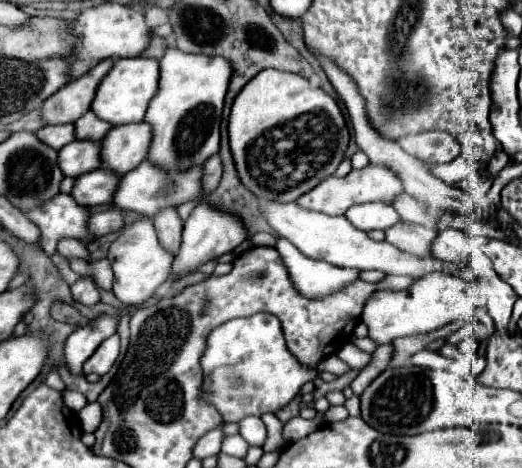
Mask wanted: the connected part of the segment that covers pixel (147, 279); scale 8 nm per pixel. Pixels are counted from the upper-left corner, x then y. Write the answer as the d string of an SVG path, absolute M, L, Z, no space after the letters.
M126 210L124 230L112 242L112 246L108 250L108 260L114 270L114 288L112 290L114 290L116 298L124 304L142 304L170 276L170 266L172 266L174 254L170 250L166 250L164 246L160 246L152 218Z

